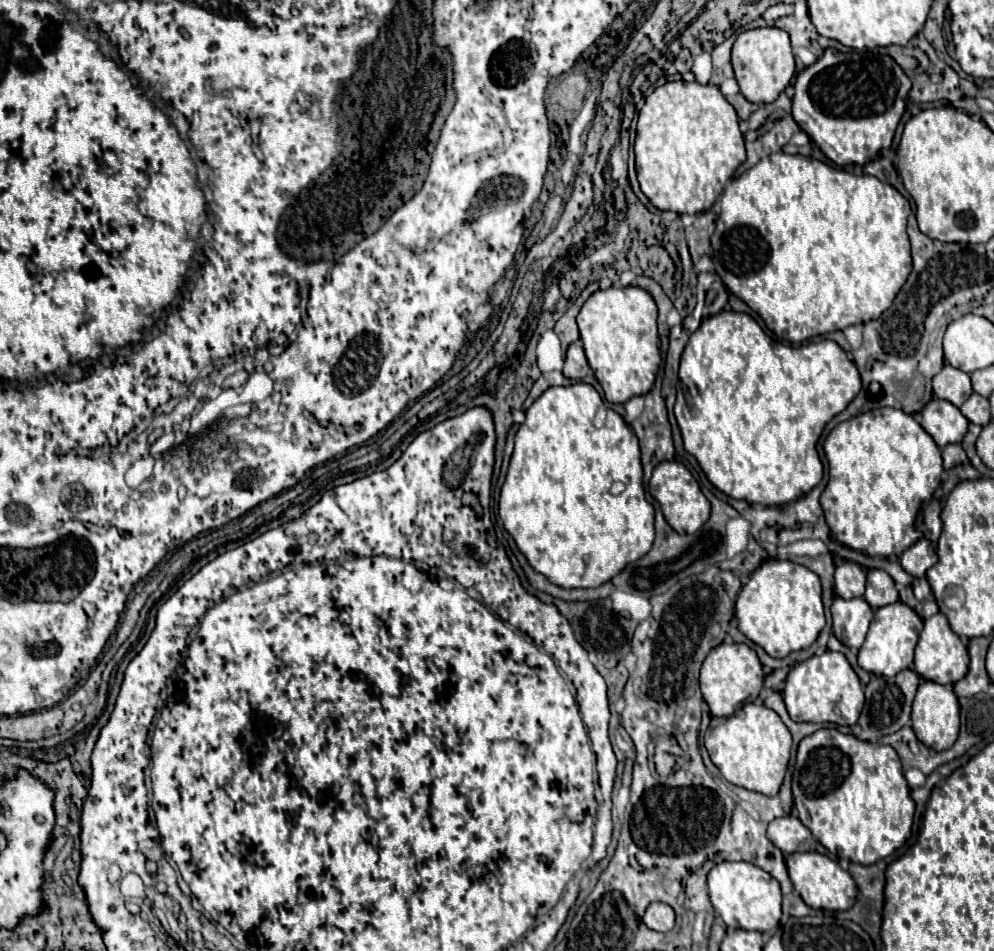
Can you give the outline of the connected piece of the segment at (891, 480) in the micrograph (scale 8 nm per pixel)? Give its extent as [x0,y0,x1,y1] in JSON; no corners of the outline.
[820,408,942,556]

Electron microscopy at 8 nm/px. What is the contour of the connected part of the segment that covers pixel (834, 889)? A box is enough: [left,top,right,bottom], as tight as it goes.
[786,852,856,910]

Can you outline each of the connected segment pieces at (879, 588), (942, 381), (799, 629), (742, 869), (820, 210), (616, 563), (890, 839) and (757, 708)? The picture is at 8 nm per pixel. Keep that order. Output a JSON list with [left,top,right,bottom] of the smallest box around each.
[[864,570,898,610],[932,364,972,406],[734,560,826,658],[708,862,782,932],[712,152,912,344],[500,384,654,588],[792,728,914,866],[704,702,792,796]]

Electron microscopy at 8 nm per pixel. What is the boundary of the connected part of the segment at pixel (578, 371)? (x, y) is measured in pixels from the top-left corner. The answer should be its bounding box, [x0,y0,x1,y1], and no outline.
[562,342,590,380]

